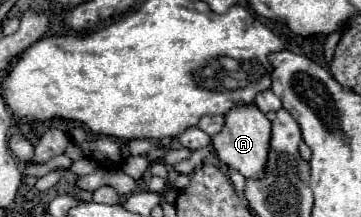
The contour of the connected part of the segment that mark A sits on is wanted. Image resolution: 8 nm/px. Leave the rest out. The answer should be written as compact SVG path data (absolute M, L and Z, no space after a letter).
M235 106L225 114L225 126L219 134L213 136L213 148L217 158L231 170L237 170L245 178L263 178L265 164L269 154L271 140L271 122L257 106Z

